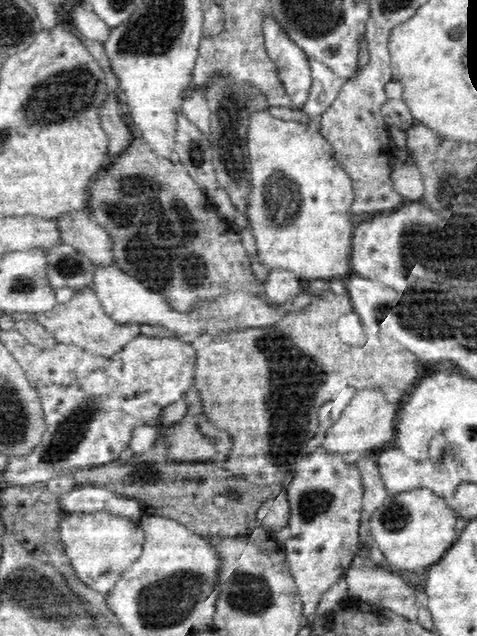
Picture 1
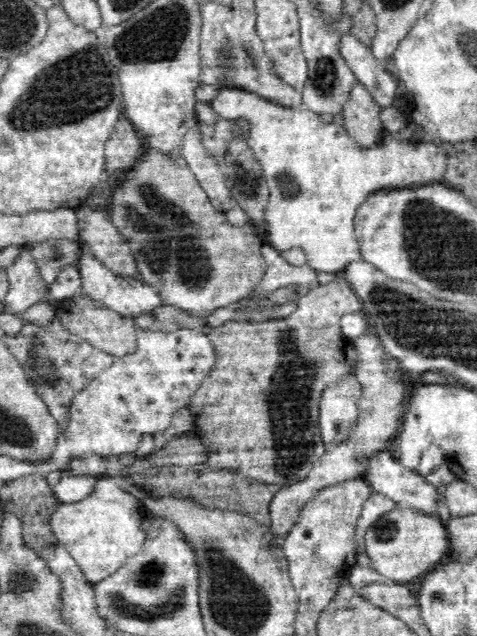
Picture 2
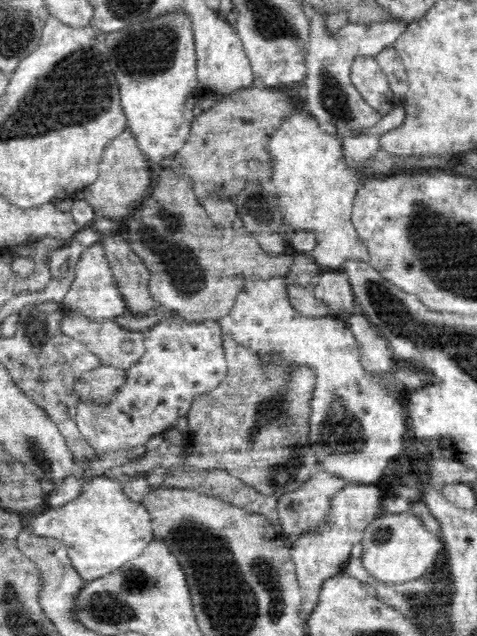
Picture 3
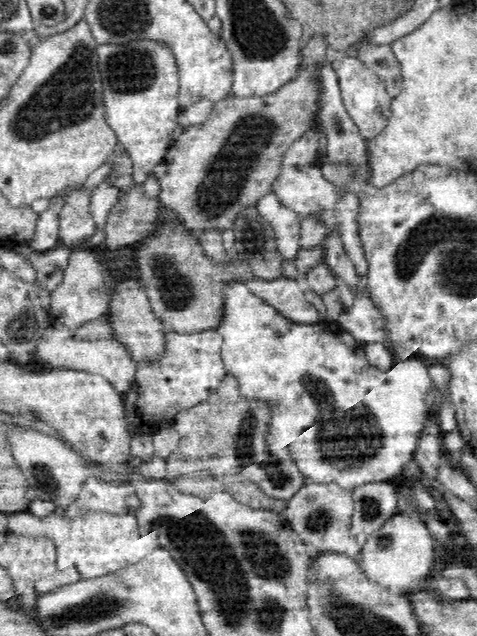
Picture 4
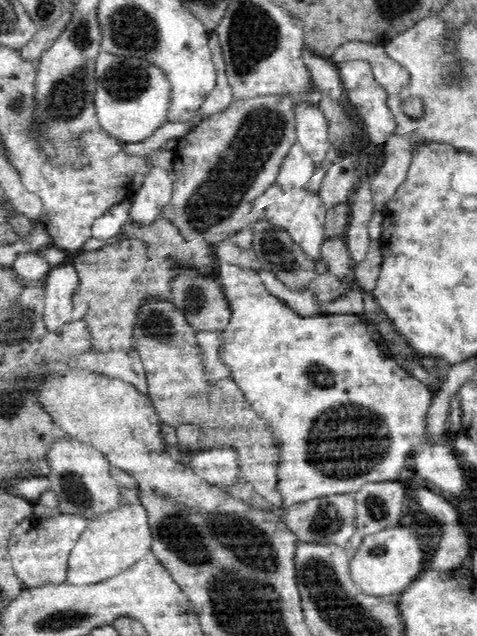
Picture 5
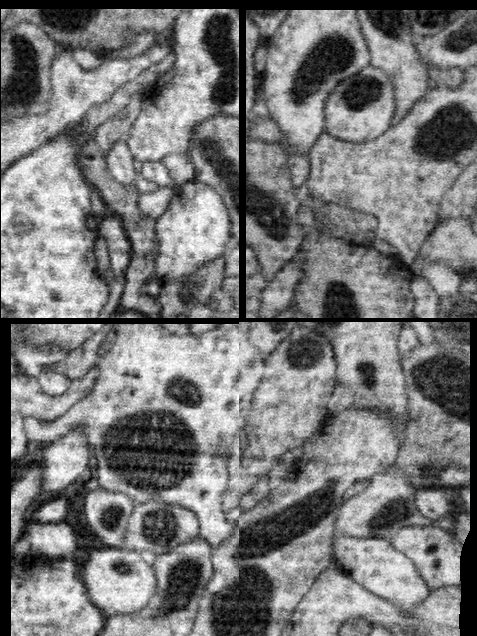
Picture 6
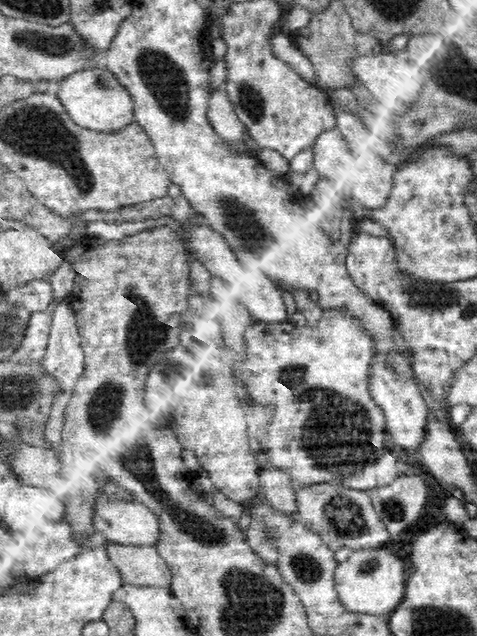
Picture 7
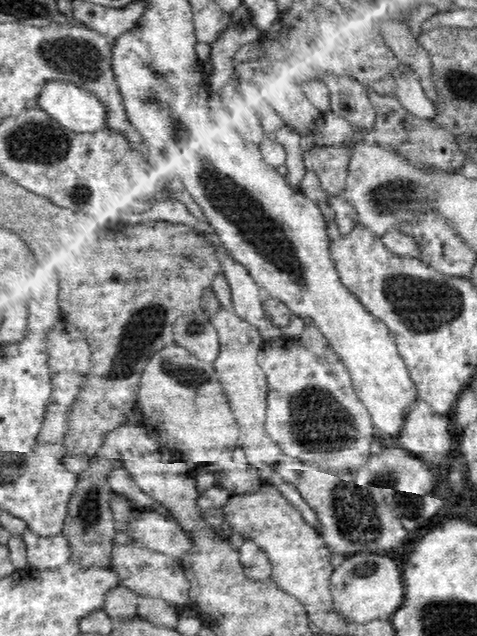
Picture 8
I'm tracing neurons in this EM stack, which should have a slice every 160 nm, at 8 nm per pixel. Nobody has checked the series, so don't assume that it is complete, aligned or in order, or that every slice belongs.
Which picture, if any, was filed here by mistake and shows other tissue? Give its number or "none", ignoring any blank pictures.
none

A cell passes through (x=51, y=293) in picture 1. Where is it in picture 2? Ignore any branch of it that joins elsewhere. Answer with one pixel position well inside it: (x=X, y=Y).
(x=26, y=286)

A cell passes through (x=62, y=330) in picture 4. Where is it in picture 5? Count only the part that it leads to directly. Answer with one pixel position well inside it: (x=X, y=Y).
(x=126, y=365)

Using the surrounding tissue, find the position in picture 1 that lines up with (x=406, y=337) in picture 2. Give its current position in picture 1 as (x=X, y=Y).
(x=411, y=329)

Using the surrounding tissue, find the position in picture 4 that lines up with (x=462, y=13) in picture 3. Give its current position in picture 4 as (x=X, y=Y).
(x=453, y=18)

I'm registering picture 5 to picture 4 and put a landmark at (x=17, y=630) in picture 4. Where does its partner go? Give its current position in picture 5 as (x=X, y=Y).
(x=15, y=630)

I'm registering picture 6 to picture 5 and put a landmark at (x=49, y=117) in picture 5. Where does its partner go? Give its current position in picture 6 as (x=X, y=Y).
(x=427, y=121)

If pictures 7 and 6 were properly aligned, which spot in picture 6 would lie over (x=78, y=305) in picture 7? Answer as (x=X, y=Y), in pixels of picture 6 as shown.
(x=408, y=303)

